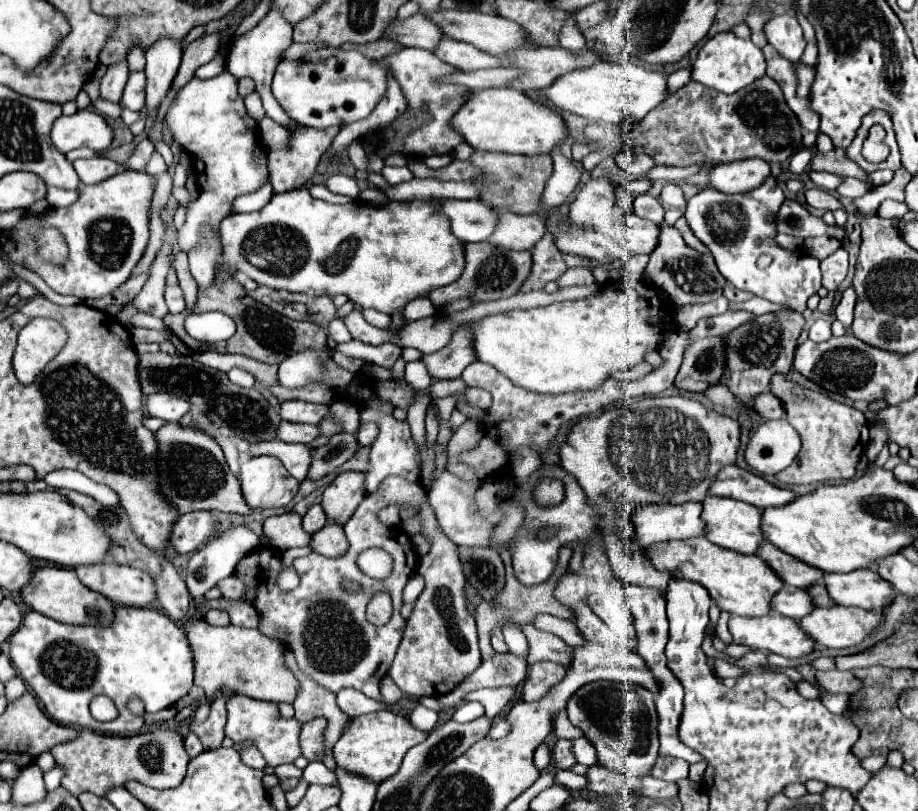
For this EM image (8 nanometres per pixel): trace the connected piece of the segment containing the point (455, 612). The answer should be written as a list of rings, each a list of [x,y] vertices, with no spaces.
[[[427,501],[419,513],[423,517],[423,535],[433,541],[433,547],[425,557],[421,557],[419,575],[425,579],[425,589],[415,601],[413,613],[407,619],[403,639],[389,675],[403,693],[417,697],[437,697],[453,691],[461,679],[465,679],[481,665],[481,651],[477,645],[475,619],[465,609],[465,575],[457,557],[457,545],[437,529],[433,511]]]

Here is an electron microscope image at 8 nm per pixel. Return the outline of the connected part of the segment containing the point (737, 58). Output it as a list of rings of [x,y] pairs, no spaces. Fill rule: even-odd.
[[[723,31],[705,41],[705,45],[699,49],[699,55],[691,69],[691,79],[717,89],[721,93],[733,93],[741,87],[751,85],[755,79],[765,75],[765,57],[759,47],[755,47],[751,41],[745,41],[737,37],[733,31]]]

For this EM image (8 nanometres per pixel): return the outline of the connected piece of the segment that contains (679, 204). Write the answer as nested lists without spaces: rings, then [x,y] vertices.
[[[667,183],[660,195],[660,201],[677,208],[684,208],[686,200],[681,187],[676,183]]]

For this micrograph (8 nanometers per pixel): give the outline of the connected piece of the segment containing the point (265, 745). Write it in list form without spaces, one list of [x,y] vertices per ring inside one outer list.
[[[233,695],[227,701],[225,735],[231,737],[233,743],[241,743],[241,741],[247,741],[247,739],[253,741],[253,745],[261,751],[267,765],[271,765],[271,767],[277,767],[277,765],[283,765],[283,763],[293,763],[301,755],[299,733],[301,733],[301,723],[295,717],[293,719],[281,717],[277,703],[257,701],[257,699],[245,697],[245,695]]]

